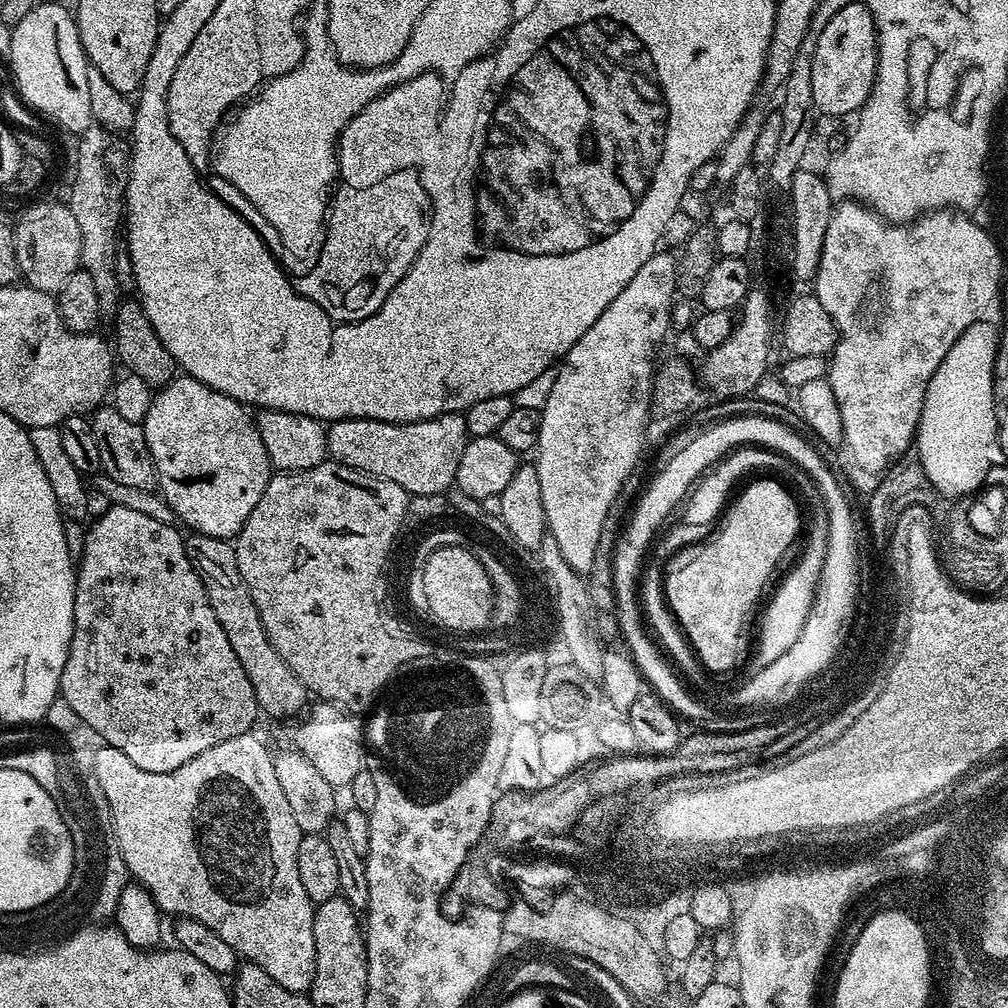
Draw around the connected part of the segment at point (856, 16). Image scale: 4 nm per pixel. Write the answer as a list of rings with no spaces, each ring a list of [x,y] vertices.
[[[863,2],[842,6],[842,10],[838,10],[838,14],[834,14],[834,18],[830,18],[830,22],[826,22],[826,30],[822,30],[822,34],[818,36],[818,46],[814,50],[810,78],[814,85],[814,102],[817,113],[841,118],[859,113],[864,103],[868,101],[868,95],[876,81],[877,58],[876,27],[868,7]]]

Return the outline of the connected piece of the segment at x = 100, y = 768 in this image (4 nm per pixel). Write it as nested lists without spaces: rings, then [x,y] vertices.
[[[255,731],[238,734],[238,738],[226,738],[226,742],[218,742],[218,746],[210,746],[210,750],[202,750],[198,758],[190,758],[186,766],[178,766],[178,770],[170,770],[166,774],[154,774],[150,770],[142,770],[122,754],[122,750],[114,750],[107,746],[97,747],[93,760],[94,774],[102,788],[102,794],[112,802],[116,814],[117,832],[120,832],[120,849],[126,857],[127,875],[137,884],[149,892],[161,913],[172,915],[172,918],[185,916],[198,922],[202,926],[210,926],[218,938],[223,938],[236,952],[237,957],[243,958],[249,964],[262,966],[278,986],[286,986],[286,990],[307,993],[314,982],[316,969],[316,951],[314,950],[314,905],[307,897],[305,887],[298,874],[298,846],[302,833],[297,822],[294,822],[293,812],[290,810],[286,797],[282,794],[281,783],[274,774],[272,762],[273,753],[256,737]]]

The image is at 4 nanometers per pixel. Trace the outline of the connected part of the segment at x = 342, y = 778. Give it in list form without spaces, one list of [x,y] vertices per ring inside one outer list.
[[[316,702],[313,703],[311,707],[309,707],[307,711],[303,713],[302,719],[299,721],[299,723],[301,722],[301,724],[297,726],[296,733],[294,733],[292,736],[293,742],[291,743],[294,745],[294,748],[297,751],[299,751],[302,755],[304,755],[306,759],[309,760],[311,765],[314,766],[316,770],[318,770],[319,774],[322,774],[322,777],[326,778],[326,782],[332,784],[332,787],[336,790],[341,790],[341,788],[347,789],[349,785],[351,785],[352,783],[354,774],[358,774],[359,772],[361,772],[361,770],[365,767],[366,764],[366,745],[364,742],[364,730],[361,721],[358,722],[355,719],[357,719],[357,717],[353,715],[351,711],[345,710],[339,704],[331,702]]]

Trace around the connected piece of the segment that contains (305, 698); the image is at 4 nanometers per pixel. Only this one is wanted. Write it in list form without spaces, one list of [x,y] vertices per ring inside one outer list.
[[[192,534],[185,539],[184,549],[190,562],[196,565],[196,572],[210,598],[214,618],[218,618],[222,630],[226,630],[226,638],[230,638],[230,647],[233,648],[234,654],[238,654],[238,662],[242,662],[242,670],[246,670],[250,686],[254,686],[261,713],[265,717],[273,716],[276,720],[284,720],[287,716],[299,717],[309,707],[310,693],[295,676],[294,670],[271,645],[258,610],[251,601],[246,582],[238,570],[235,547],[222,538]]]

